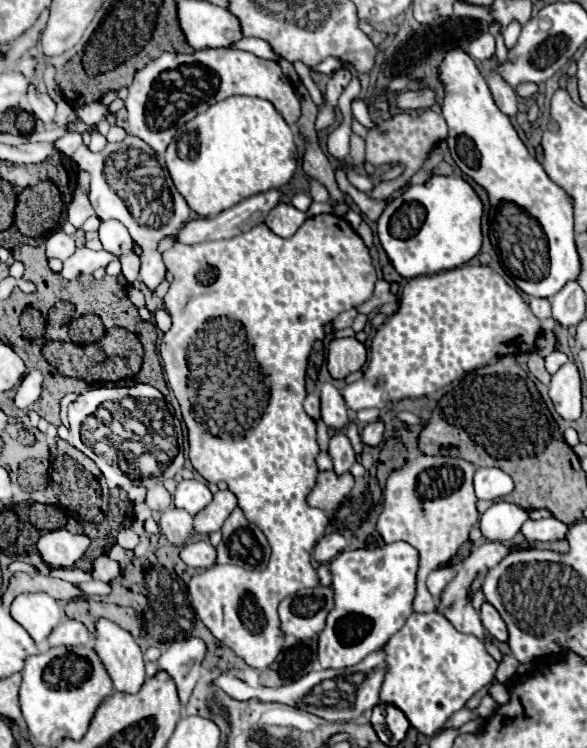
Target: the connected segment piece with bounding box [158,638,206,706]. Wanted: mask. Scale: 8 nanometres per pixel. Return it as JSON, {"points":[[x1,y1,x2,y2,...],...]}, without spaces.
{"points":[[188,638,174,642,158,660,160,670,174,680,182,706,188,704,188,698,200,678,200,664,204,660,204,652,206,646,202,640]]}

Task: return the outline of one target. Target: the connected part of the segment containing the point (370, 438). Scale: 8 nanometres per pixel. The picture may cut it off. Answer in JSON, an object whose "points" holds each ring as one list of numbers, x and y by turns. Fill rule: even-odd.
{"points":[[378,420,378,422,372,422,368,424,364,430,362,430,362,442,370,444,370,446,376,446,380,444,384,434,384,422]]}

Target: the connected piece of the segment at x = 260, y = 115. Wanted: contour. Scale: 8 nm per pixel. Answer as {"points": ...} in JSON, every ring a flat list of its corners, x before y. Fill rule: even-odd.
{"points":[[230,96,222,102,216,102,204,114,198,114,184,128,180,128,166,150,166,168,172,176,172,182,200,218,216,216,218,212,224,212,226,208,232,208,254,194,288,184,296,172,296,162,298,148,290,126,268,100,250,96]]}

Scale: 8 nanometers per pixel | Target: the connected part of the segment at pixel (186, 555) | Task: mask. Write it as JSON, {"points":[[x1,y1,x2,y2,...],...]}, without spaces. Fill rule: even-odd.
{"points":[[190,542,182,548,180,558,190,568,212,568,216,564,216,548,210,542]]}

